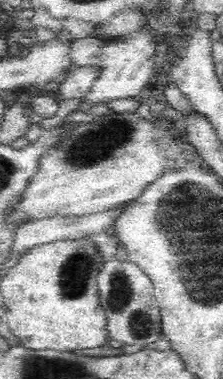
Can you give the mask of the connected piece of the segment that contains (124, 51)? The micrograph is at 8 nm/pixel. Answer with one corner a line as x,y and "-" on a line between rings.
147,31
133,32
119,41
108,41
96,36
72,39
68,49
68,65
70,68
96,67
96,77
88,93
82,97
80,107
74,115
90,115
92,107
96,105
107,105
119,99
130,99
142,93
142,89
150,86
154,66
153,56
156,49
156,42

